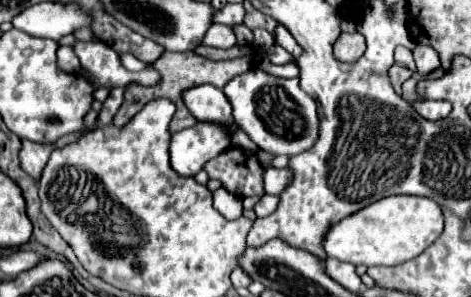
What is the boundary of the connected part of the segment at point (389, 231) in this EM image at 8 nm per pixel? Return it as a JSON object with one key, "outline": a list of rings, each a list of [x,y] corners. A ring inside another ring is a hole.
{"outline":[[[387,196],[327,228],[323,248],[327,258],[337,258],[355,266],[397,266],[419,256],[441,232],[443,214],[433,200],[421,196]]]}

